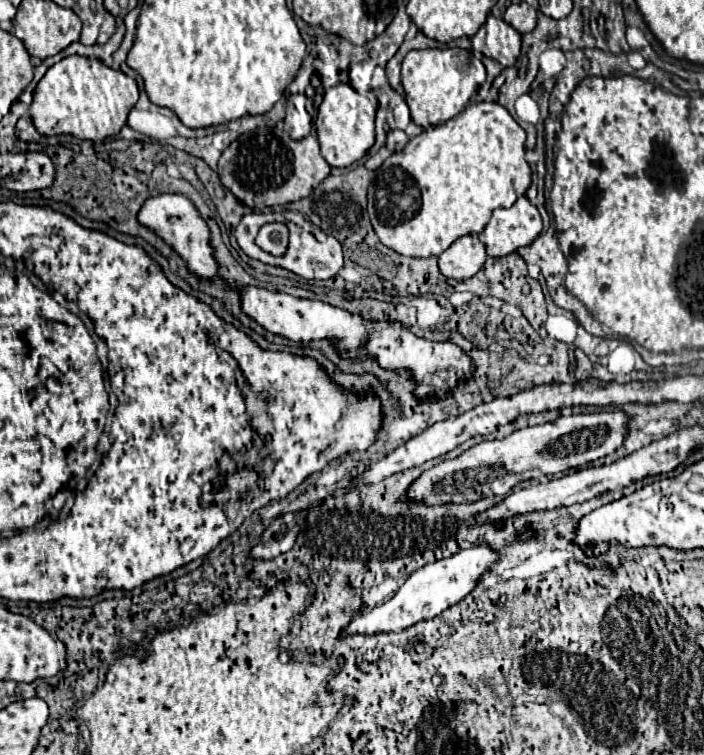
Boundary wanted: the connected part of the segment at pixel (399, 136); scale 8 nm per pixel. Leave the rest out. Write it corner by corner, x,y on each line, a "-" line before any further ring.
390,131
388,139
386,139
386,147
394,153
394,151
402,151
404,145
408,143
408,137
404,131

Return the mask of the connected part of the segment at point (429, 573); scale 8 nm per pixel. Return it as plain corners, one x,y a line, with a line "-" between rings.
478,545
466,551
458,551
456,555
424,565
422,569
414,571
406,583
398,589
398,593
384,605
378,605
370,611
364,611
362,615
358,615
348,627
346,627
346,635
352,633
364,633
364,635
372,635
372,633
386,633
386,631
402,631
418,621
424,619
432,619
436,615
440,615
444,609
456,605
460,599
464,599
468,593
474,591
474,587
478,585
478,581
482,579
484,573
490,571
492,565
496,565
500,561
500,553
486,547
486,545

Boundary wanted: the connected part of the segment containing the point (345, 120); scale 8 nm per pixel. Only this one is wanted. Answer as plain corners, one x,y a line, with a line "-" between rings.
373,77
371,80
371,89
373,90
368,90
366,94
356,93
350,85
346,85
345,81
330,87
324,93
324,101
322,101
322,105
318,109
318,117
316,117
316,129
318,129
320,151
322,151
322,157
328,161
328,165
348,167
354,161
362,159
368,153
368,149
374,145
375,117
379,108
377,98
379,87
385,87
382,85
382,80
376,80

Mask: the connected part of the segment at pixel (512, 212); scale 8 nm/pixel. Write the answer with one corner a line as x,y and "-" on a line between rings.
518,197
510,209
492,213
490,223
480,233
480,241
486,245
488,257
504,257
532,243
540,231
542,217
538,209
526,197

